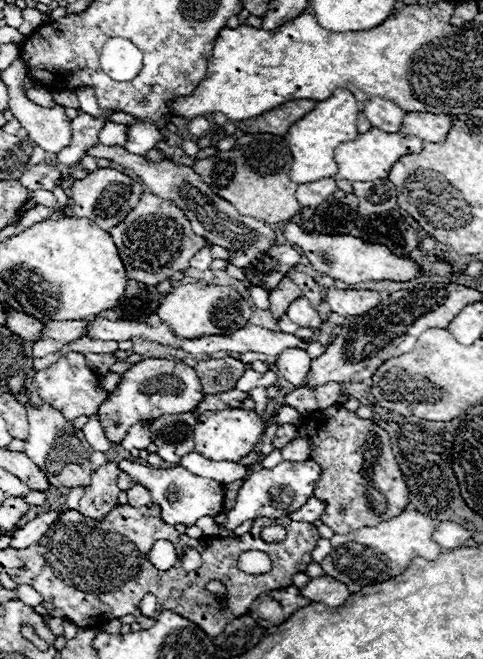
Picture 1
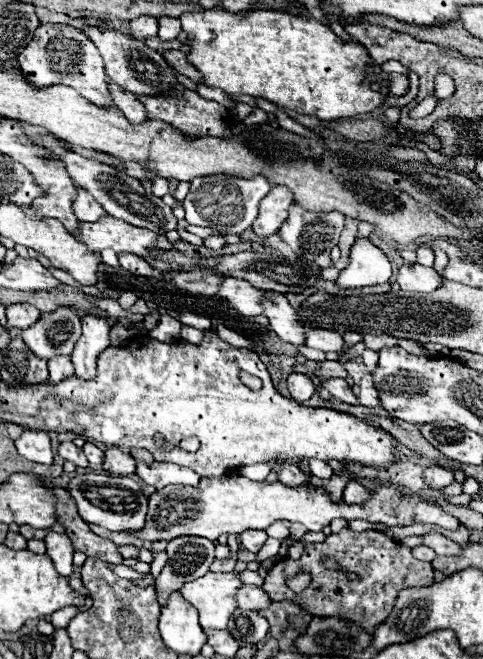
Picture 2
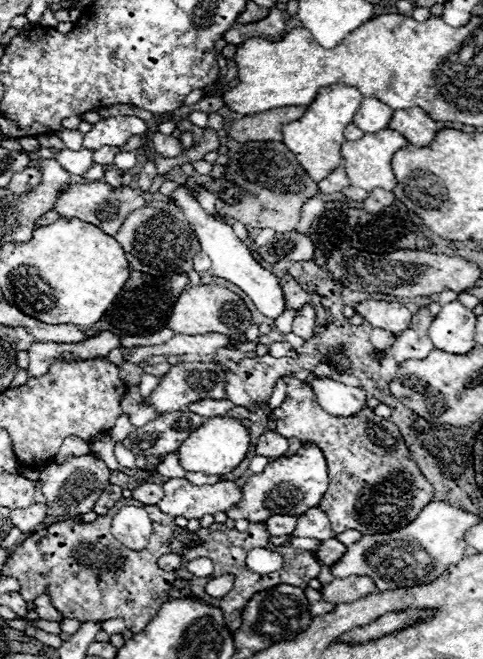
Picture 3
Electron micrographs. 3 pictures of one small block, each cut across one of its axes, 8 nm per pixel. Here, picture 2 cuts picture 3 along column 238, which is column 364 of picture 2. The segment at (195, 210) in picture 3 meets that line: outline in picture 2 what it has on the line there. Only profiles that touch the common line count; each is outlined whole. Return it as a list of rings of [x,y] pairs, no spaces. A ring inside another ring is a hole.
[[[358,240],[350,250],[350,264],[340,270],[336,280],[338,288],[368,288],[386,284],[392,276],[388,258],[370,244],[370,240]]]

